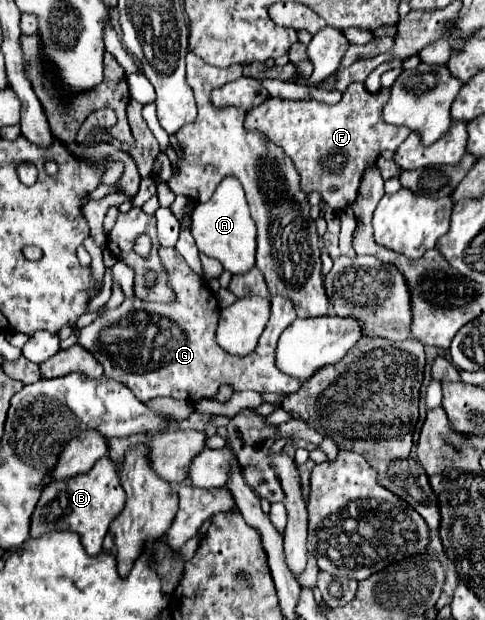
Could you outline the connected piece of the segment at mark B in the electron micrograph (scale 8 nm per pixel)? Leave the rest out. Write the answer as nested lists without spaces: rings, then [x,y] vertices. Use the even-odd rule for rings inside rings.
[[[102,457],[88,473],[44,487],[42,497],[32,515],[30,537],[40,537],[48,531],[68,529],[82,537],[82,545],[88,555],[98,555],[102,551],[102,539],[110,527],[110,521],[122,511],[124,501],[126,493],[120,483],[118,465],[114,465],[110,457]]]

